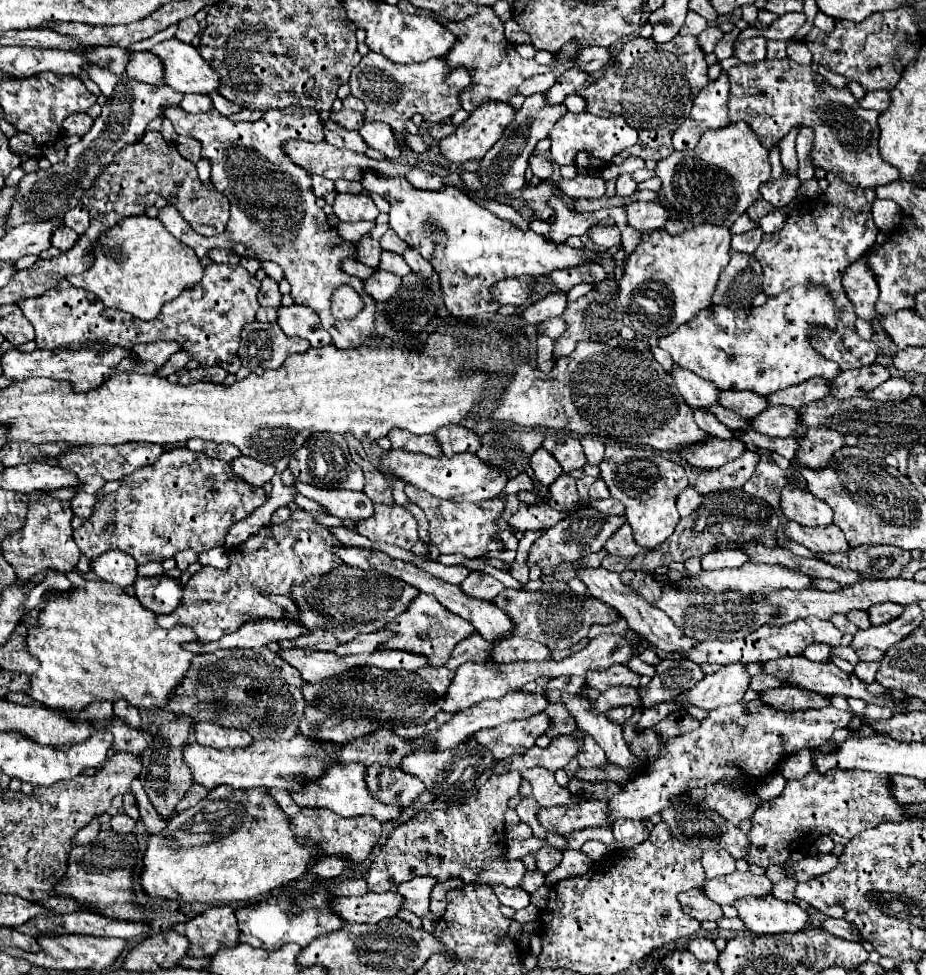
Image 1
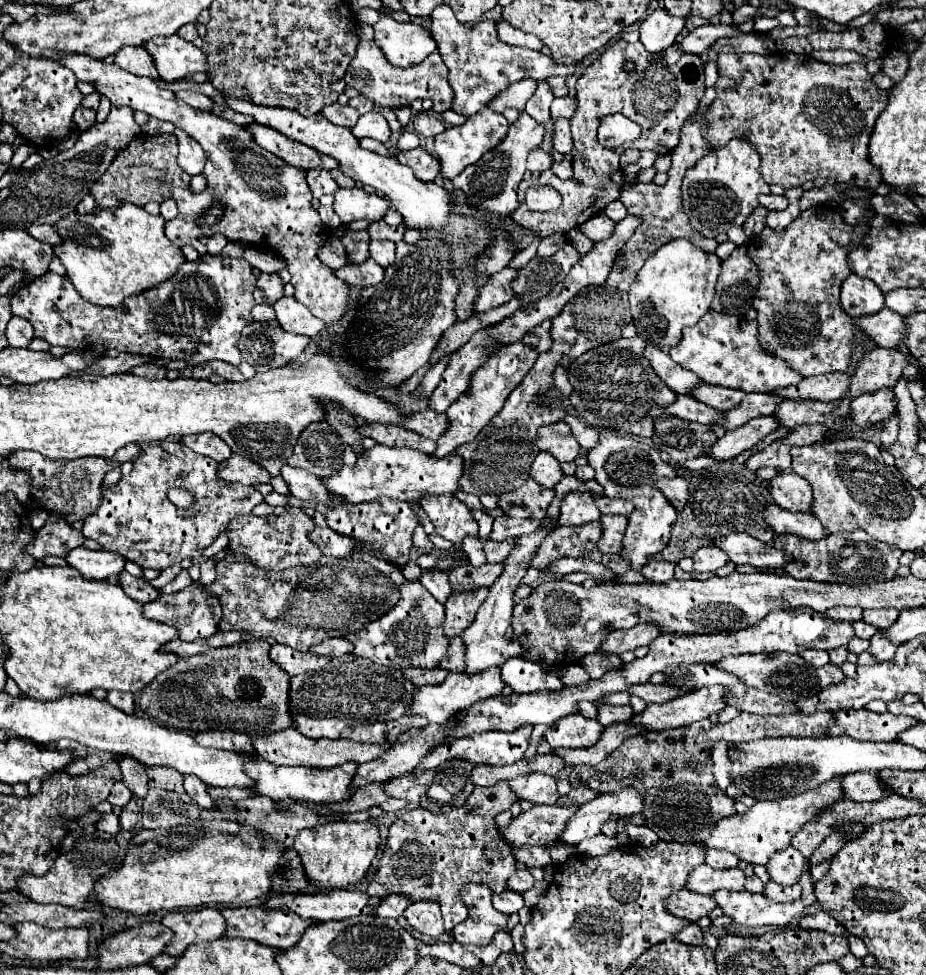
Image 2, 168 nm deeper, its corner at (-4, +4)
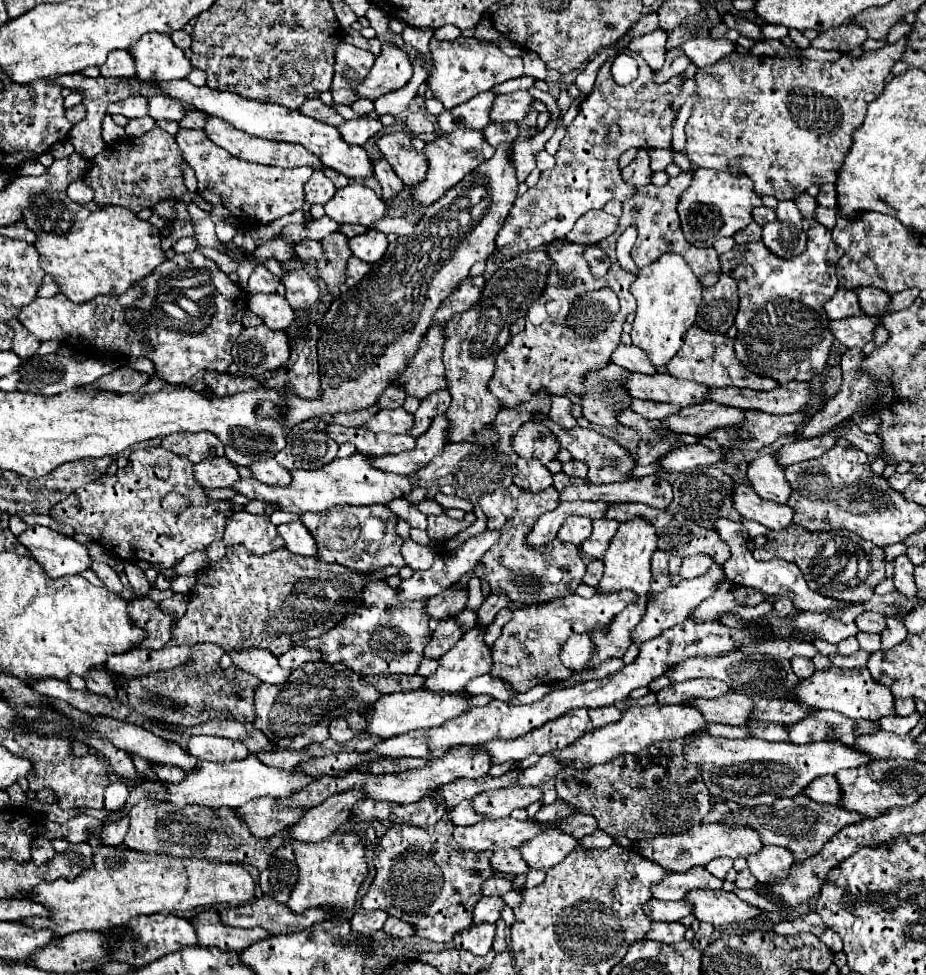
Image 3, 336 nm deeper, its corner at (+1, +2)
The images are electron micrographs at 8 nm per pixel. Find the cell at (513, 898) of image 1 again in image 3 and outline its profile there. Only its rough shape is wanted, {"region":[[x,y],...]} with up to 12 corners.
{"region":[[484,896],[474,908],[474,924],[496,922],[502,898]]}

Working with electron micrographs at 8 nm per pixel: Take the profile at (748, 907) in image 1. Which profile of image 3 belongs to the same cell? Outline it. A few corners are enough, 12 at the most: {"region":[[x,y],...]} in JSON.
{"region":[[692,890],[700,922],[740,924],[762,914],[734,892]]}

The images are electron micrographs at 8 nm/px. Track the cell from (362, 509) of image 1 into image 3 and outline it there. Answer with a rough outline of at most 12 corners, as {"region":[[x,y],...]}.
{"region":[[276,460],[250,464],[254,478],[270,486],[290,484],[290,472]]}

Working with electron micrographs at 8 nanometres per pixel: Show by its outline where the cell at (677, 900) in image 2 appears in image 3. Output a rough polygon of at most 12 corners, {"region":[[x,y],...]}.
{"region":[[686,900],[646,902],[646,916],[660,922],[676,922],[690,914]]}

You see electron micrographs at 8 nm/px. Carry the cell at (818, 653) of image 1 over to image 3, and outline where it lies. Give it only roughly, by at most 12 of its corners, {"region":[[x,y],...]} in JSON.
{"region":[[792,658],[794,674],[804,678],[816,672],[812,658]]}

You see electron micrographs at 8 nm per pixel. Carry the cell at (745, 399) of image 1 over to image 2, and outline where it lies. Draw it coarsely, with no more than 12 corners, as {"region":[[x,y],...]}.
{"region":[[711,384],[697,386],[691,398],[715,408],[731,410],[745,392]]}

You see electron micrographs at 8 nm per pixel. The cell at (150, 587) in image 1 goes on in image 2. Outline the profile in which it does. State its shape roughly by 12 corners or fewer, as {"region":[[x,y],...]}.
{"region":[[119,574],[119,586],[141,604],[159,598],[145,578]]}

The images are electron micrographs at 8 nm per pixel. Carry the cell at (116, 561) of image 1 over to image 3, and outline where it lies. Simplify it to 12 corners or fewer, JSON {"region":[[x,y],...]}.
{"region":[[46,526],[18,538],[52,578],[90,570],[88,548]]}

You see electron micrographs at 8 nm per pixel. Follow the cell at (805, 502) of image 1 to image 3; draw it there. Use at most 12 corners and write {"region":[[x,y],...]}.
{"region":[[772,456],[748,466],[748,480],[764,500],[786,504],[790,484]]}

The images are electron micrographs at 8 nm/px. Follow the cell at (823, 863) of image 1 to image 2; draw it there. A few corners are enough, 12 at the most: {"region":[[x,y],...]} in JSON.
{"region":[[789,846],[765,868],[773,882],[793,886],[805,870],[803,854]]}

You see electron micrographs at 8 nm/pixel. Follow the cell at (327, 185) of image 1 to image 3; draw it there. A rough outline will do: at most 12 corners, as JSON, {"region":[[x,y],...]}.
{"region":[[316,170],[306,182],[306,202],[326,204],[336,186]]}

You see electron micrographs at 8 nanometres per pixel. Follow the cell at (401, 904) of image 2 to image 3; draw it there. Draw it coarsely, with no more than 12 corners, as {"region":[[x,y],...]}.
{"region":[[358,910],[350,926],[374,934],[388,920],[386,912]]}

